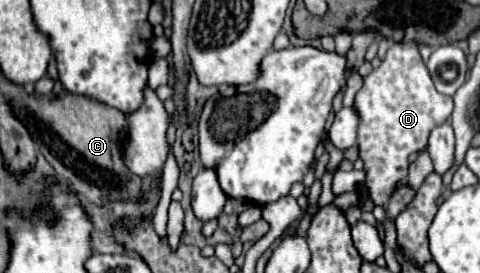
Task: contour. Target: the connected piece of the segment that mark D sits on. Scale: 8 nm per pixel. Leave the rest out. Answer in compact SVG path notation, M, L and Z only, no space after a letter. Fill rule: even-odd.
M416 41L394 43L382 65L374 69L356 93L354 111L358 113L358 149L364 161L364 189L376 205L386 205L396 181L408 175L408 155L426 147L430 129L442 125L452 115L452 97L436 91Z

